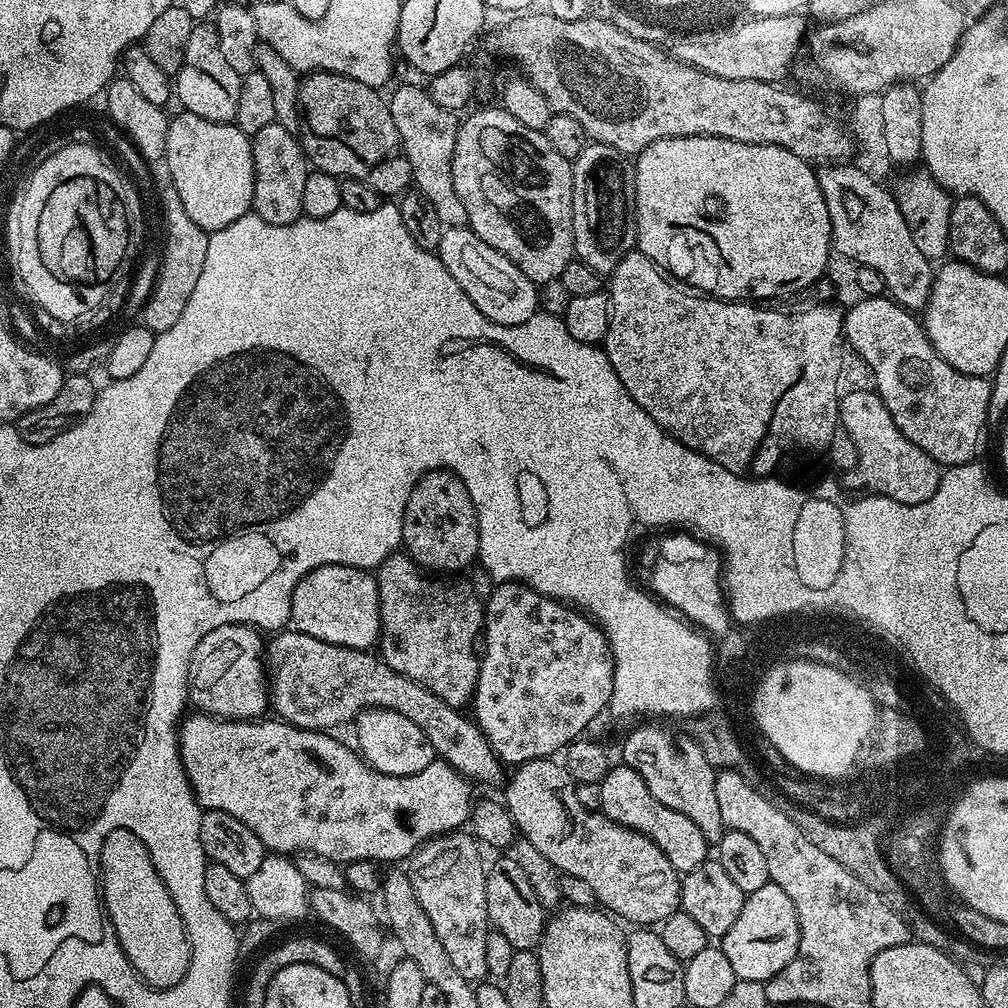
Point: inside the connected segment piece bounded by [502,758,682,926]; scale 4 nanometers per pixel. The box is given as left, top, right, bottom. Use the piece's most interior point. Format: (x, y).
(631, 878)

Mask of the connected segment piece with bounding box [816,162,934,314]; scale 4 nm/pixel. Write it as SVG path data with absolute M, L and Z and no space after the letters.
M852 162L821 163L816 177L822 198L826 198L826 210L830 210L834 249L854 255L860 268L873 268L880 273L887 295L909 312L916 314L927 308L934 264L918 250L895 195Z

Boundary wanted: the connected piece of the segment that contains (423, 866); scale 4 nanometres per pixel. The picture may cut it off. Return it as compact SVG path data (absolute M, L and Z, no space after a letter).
M464 830L446 832L443 836L434 836L424 841L412 853L406 864L410 878L410 886L414 886L414 894L418 894L418 902L422 902L422 910L426 910L426 918L430 918L430 926L434 926L434 934L438 934L438 942L446 949L446 955L458 974L473 982L480 982L488 976L486 966L486 938L490 931L488 911L486 910L486 863L480 857L481 845L475 836Z

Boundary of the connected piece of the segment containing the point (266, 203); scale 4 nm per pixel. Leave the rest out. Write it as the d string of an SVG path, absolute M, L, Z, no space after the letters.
M274 123L258 130L258 134L254 134L250 139L254 162L251 211L271 224L292 224L301 219L304 216L302 189L306 187L310 165L297 133L286 130L286 126Z

